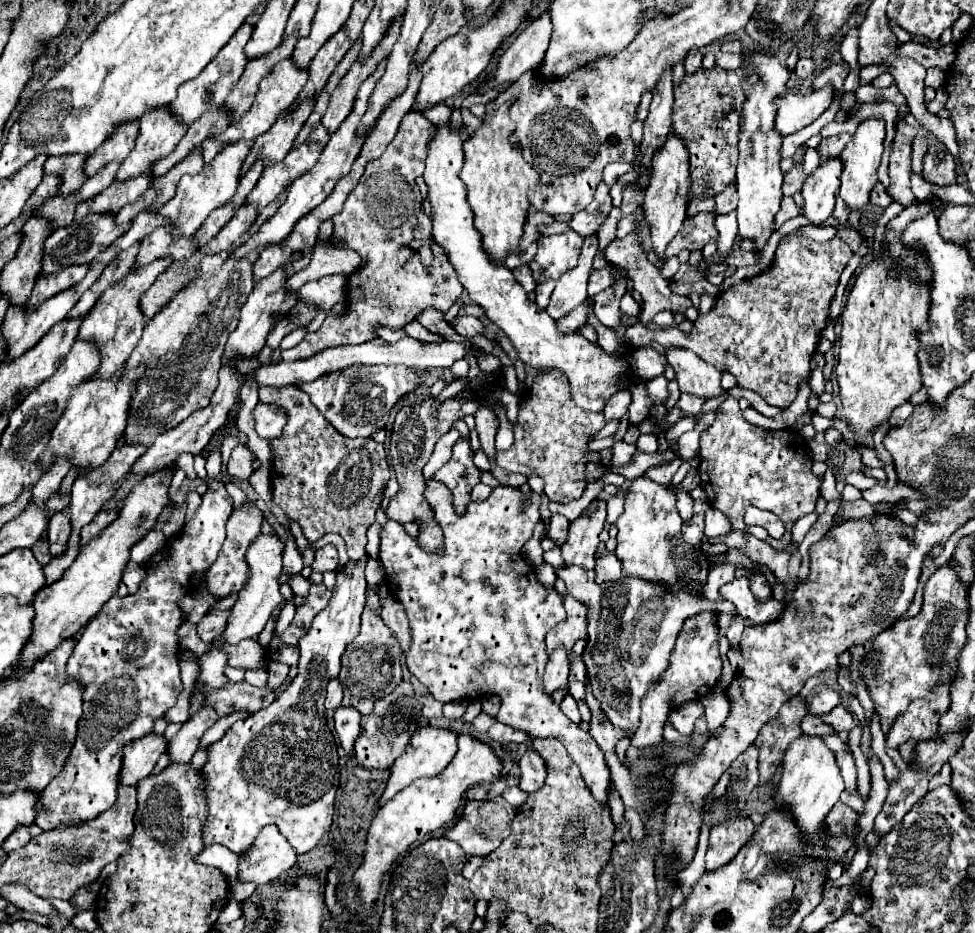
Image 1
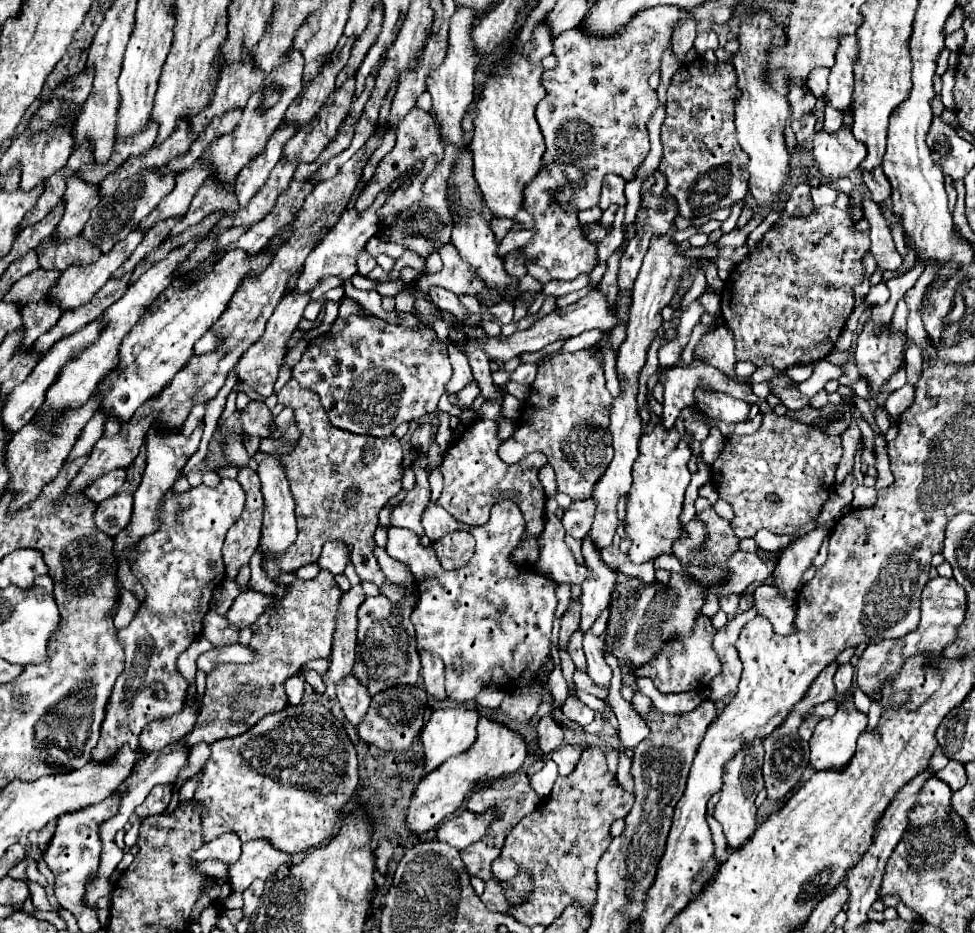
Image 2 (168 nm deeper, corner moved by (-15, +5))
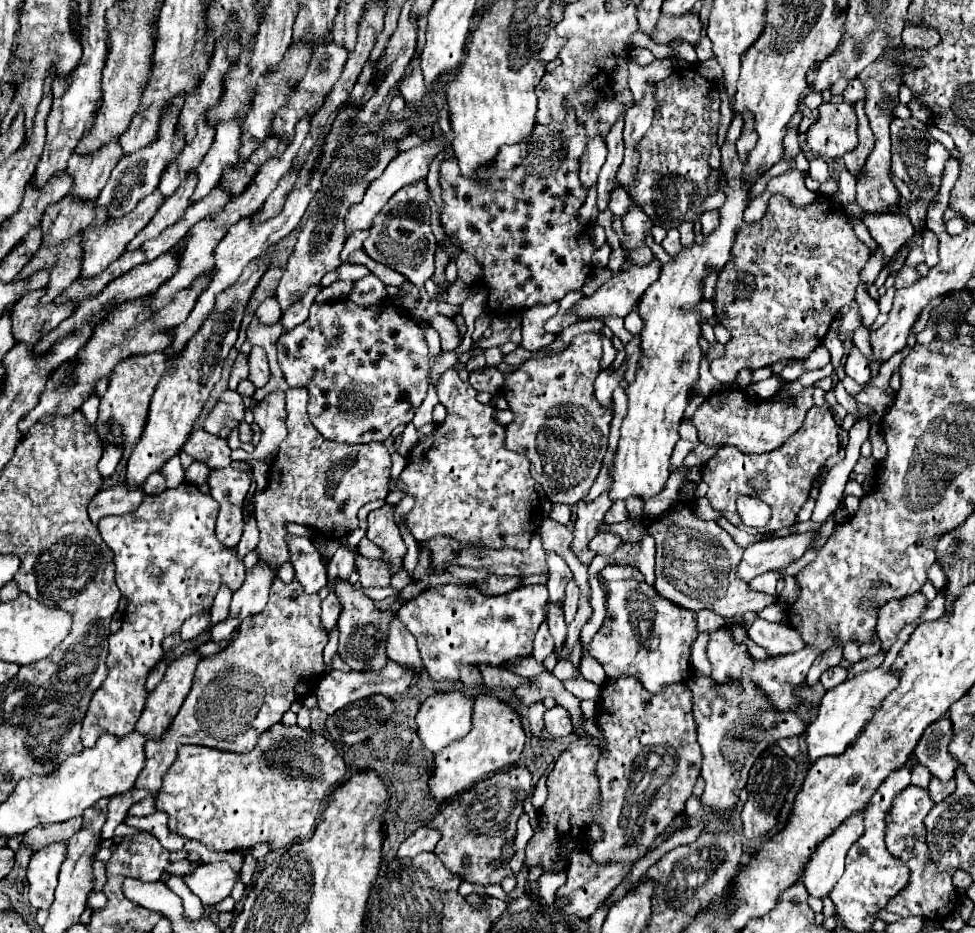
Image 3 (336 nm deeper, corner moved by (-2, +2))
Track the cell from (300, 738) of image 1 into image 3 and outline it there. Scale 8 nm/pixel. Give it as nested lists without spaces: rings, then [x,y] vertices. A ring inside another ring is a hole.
[[[274,724],[272,728],[268,728],[266,732],[260,734],[260,740],[258,740],[256,748],[246,752],[246,754],[232,754],[232,752],[222,752],[222,750],[210,750],[206,746],[180,746],[178,748],[178,758],[174,760],[174,766],[170,766],[170,770],[164,774],[162,790],[158,790],[154,802],[156,802],[156,810],[168,814],[168,830],[170,832],[174,832],[178,836],[184,836],[188,840],[198,840],[208,850],[214,850],[214,852],[236,852],[236,850],[248,850],[248,848],[256,846],[258,842],[266,842],[270,848],[284,848],[284,846],[290,846],[294,840],[310,838],[314,834],[314,828],[318,824],[324,798],[328,794],[332,794],[332,790],[336,790],[336,786],[340,786],[344,776],[346,776],[346,764],[344,764],[342,756],[336,752],[332,740],[328,740],[324,736],[310,736],[308,730],[300,730],[298,726]]]

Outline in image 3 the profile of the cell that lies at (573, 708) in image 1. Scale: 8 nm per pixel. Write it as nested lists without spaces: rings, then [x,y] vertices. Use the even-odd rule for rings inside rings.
[[[554,706],[554,708],[546,710],[544,722],[546,722],[546,730],[554,738],[562,738],[562,736],[572,734],[572,718],[570,718],[570,712],[566,708],[562,708],[562,706]]]

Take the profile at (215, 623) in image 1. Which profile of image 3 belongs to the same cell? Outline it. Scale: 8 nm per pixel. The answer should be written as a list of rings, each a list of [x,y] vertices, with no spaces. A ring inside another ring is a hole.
[[[258,562],[250,572],[246,572],[246,580],[240,590],[234,592],[230,604],[230,616],[246,618],[264,610],[268,602],[268,590],[272,586],[274,572],[264,562]]]

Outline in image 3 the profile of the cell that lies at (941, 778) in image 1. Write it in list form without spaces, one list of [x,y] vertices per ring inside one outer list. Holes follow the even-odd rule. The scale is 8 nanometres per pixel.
[[[932,777],[930,784],[928,786],[928,791],[932,801],[937,804],[947,798],[956,789],[956,782],[953,778],[949,780],[946,784],[942,784],[940,780]]]

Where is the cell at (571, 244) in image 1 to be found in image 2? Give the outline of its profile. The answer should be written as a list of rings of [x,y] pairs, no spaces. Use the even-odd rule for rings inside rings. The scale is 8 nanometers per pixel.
[[[551,165],[543,167],[539,175],[533,179],[533,183],[525,189],[525,207],[535,217],[535,237],[521,249],[527,257],[527,273],[537,277],[541,283],[547,283],[551,279],[561,281],[573,281],[581,273],[591,273],[597,265],[597,247],[587,241],[587,237],[581,231],[581,225],[577,221],[575,211],[563,211],[553,199],[549,199],[547,191],[557,189],[563,181],[583,181],[583,171],[579,171],[573,165]]]

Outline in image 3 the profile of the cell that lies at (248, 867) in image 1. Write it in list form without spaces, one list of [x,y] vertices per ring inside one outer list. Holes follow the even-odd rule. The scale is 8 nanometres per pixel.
[[[226,862],[198,866],[192,874],[182,876],[184,884],[202,900],[204,906],[214,906],[228,898],[236,884],[238,874]]]

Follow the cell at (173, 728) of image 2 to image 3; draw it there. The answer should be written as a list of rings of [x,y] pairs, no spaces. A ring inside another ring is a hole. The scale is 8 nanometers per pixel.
[[[184,654],[168,664],[162,682],[150,692],[150,698],[146,698],[146,710],[142,710],[136,724],[140,734],[158,740],[166,732],[190,692],[194,670],[200,660],[200,654]]]

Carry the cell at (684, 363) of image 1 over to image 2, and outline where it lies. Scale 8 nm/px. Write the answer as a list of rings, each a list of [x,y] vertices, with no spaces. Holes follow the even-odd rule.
[[[699,385],[695,389],[695,403],[709,417],[717,417],[729,423],[745,421],[749,413],[749,403],[739,401],[727,393],[713,391],[711,387],[705,387],[705,385]]]

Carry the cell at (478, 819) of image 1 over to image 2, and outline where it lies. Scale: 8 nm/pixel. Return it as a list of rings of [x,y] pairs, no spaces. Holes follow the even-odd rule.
[[[465,809],[457,817],[447,819],[439,825],[437,839],[463,851],[465,847],[477,843],[479,839],[483,839],[483,835],[487,835],[487,827],[491,819],[495,819],[495,811],[475,813]]]

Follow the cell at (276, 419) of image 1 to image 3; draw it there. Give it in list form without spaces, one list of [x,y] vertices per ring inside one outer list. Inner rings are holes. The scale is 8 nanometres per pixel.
[[[224,390],[216,406],[208,414],[204,422],[204,430],[208,434],[218,434],[226,426],[234,430],[242,420],[244,420],[244,404],[242,404],[240,394],[234,390]]]

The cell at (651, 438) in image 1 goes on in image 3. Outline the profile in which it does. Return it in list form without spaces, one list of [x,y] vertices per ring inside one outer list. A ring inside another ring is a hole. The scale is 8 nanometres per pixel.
[[[812,406],[806,414],[806,422],[802,424],[802,430],[798,430],[794,438],[788,438],[786,446],[780,446],[770,454],[742,454],[740,450],[734,450],[734,446],[718,448],[718,452],[702,468],[702,480],[708,484],[706,498],[734,526],[744,528],[750,534],[760,534],[760,530],[746,528],[740,522],[740,516],[736,510],[736,498],[742,494],[754,496],[770,506],[772,516],[764,532],[776,532],[776,530],[788,528],[796,520],[802,504],[808,500],[814,476],[824,466],[824,462],[830,456],[834,456],[838,450],[840,450],[838,426],[834,422],[830,408]]]

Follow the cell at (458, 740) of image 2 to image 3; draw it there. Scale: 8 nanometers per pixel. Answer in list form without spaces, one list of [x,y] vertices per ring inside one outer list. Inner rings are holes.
[[[442,690],[426,698],[418,710],[416,722],[418,722],[418,736],[424,742],[424,746],[436,754],[450,742],[466,736],[472,728],[472,708],[474,708],[474,698],[466,696],[462,690]]]

